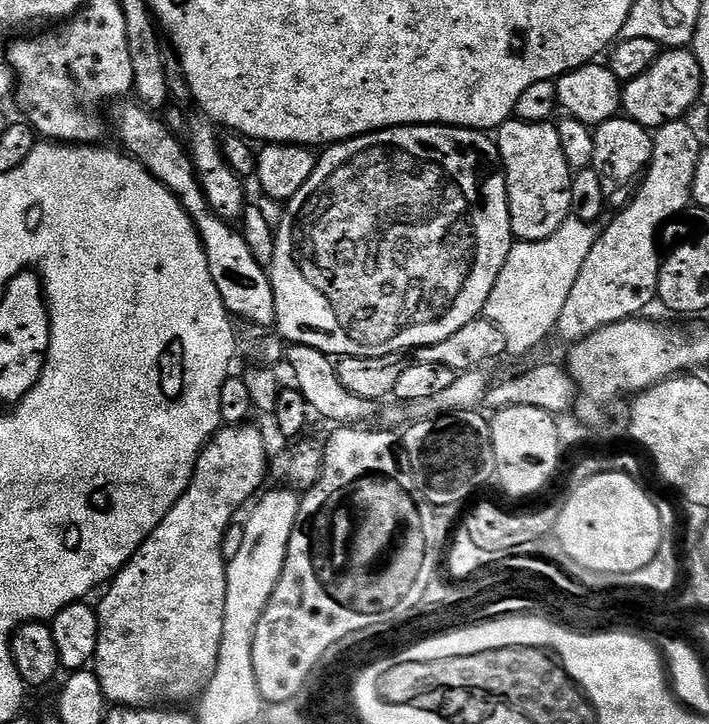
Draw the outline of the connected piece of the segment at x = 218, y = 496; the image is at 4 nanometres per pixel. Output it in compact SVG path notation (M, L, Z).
M252 422L221 427L200 451L188 489L166 518L162 518L150 538L142 542L128 565L112 577L103 593L105 596L98 603L100 629L94 671L109 705L125 708L184 706L187 700L195 701L203 693L216 669L226 614L228 569L222 554L222 538L237 519L236 511L265 487L264 479L267 481L269 476L268 444Z

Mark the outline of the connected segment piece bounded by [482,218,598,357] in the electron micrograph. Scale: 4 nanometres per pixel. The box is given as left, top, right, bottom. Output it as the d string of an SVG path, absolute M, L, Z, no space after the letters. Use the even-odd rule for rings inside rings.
M570 218L550 238L513 243L506 266L502 266L502 274L498 274L498 282L494 282L494 290L490 290L482 313L483 319L494 322L502 330L509 357L522 355L527 348L555 333L562 306L566 306L574 281L582 274L582 262L594 250L596 227L587 220Z

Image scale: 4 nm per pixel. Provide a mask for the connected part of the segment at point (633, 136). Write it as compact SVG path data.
M613 118L599 125L594 132L594 162L591 168L602 182L605 205L612 210L620 210L636 194L648 163L652 157L653 133L638 122L627 118Z

